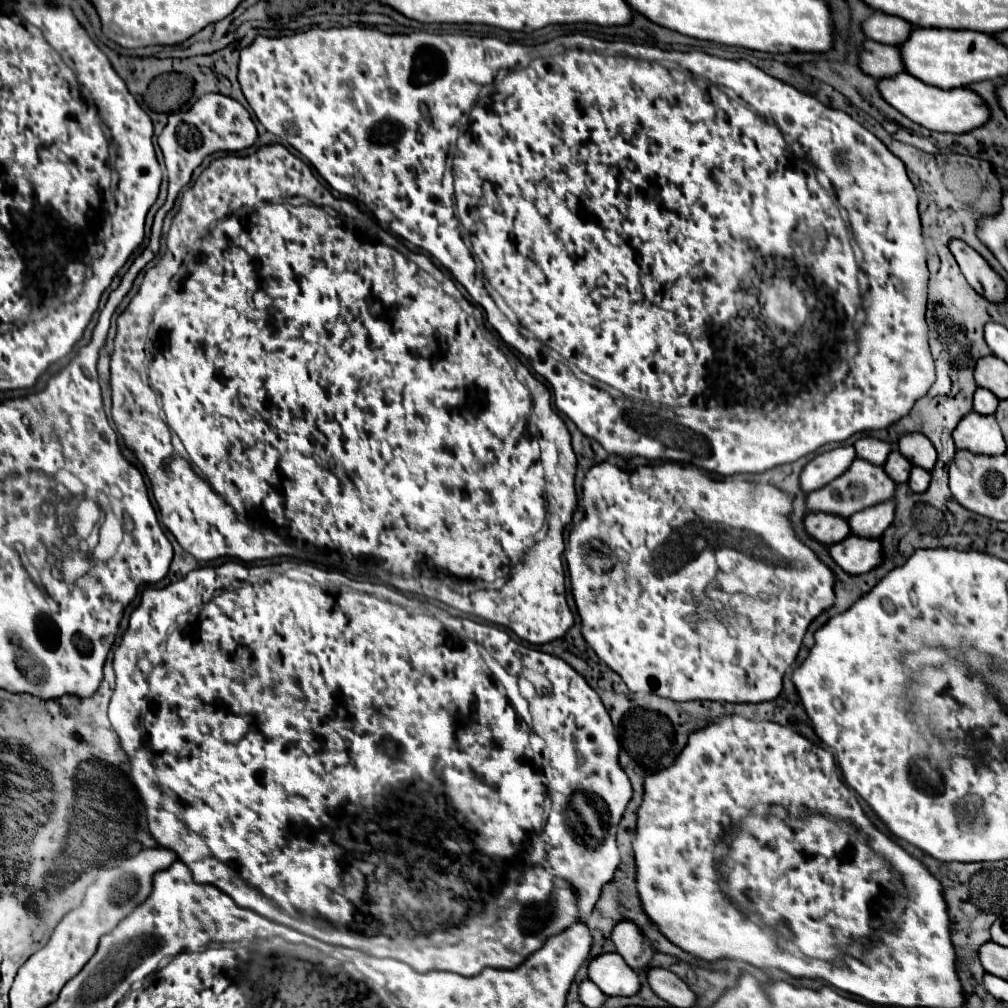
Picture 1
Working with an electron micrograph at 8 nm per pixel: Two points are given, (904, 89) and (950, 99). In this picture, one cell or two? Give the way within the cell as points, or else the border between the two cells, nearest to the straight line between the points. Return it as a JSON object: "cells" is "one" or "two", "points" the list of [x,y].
{"cells":"one","points":[[926,102]]}

